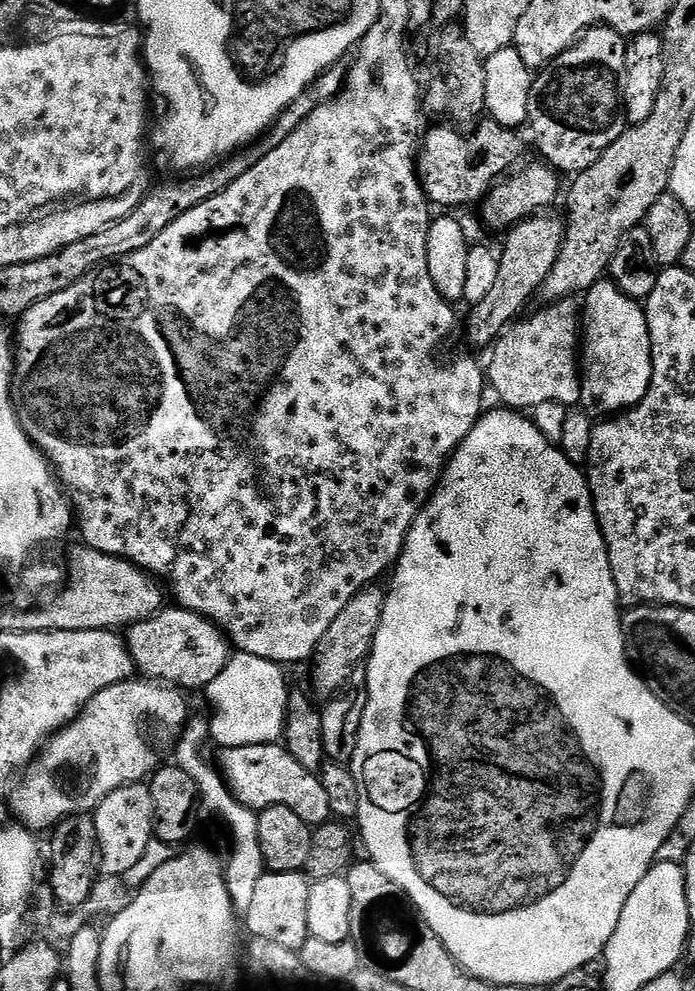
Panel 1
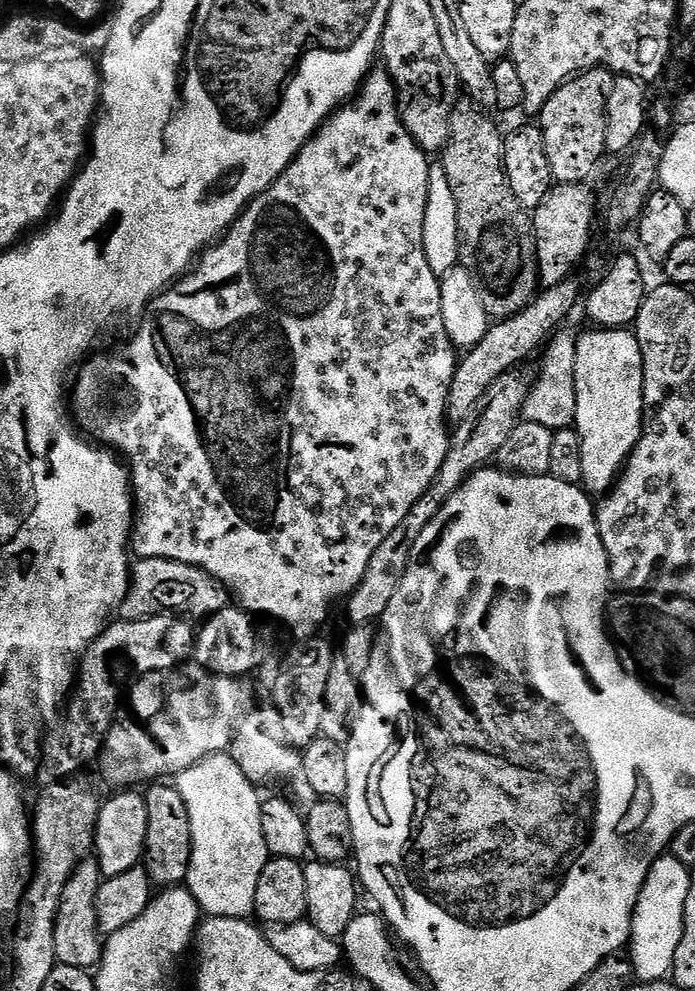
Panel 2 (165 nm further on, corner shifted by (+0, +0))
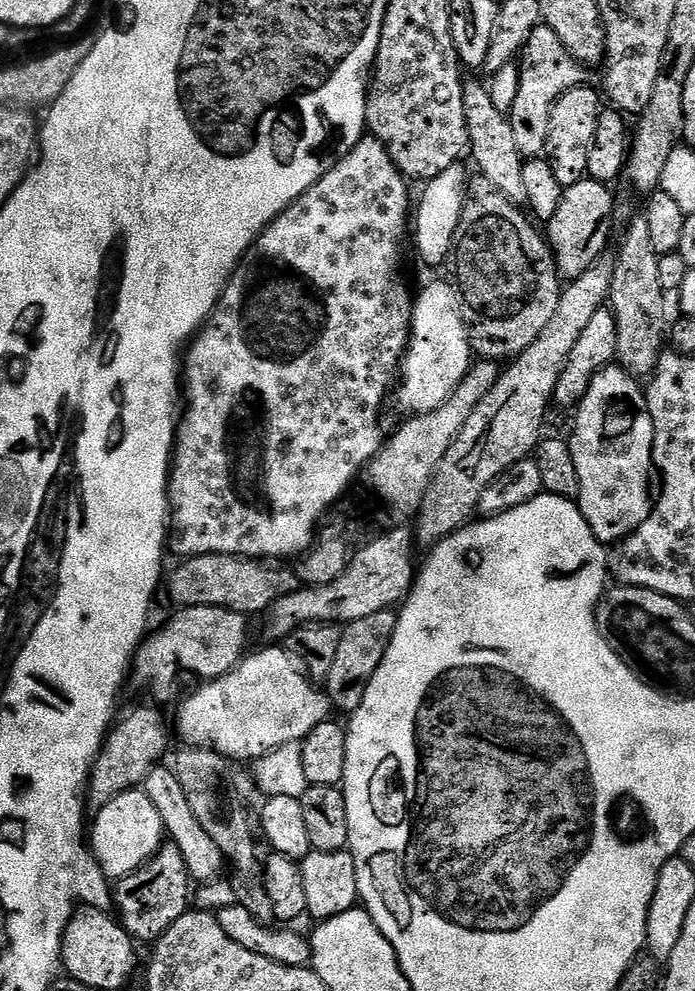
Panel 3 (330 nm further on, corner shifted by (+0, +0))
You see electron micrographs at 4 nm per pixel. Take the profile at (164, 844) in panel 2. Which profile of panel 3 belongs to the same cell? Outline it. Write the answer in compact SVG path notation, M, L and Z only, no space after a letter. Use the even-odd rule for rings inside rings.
M174 842L165 843L137 872L131 872L129 876L115 881L114 908L120 923L132 935L133 941L160 940L162 934L170 930L170 926L178 922L184 912L189 911L188 884L190 885L188 867L179 846Z

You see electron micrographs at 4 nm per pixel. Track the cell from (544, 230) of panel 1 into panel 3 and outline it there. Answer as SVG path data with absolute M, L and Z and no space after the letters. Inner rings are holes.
M585 178L564 189L562 202L554 218L546 222L546 239L556 260L556 271L565 281L577 280L594 262L605 255L608 235L612 232L612 191L606 184Z

